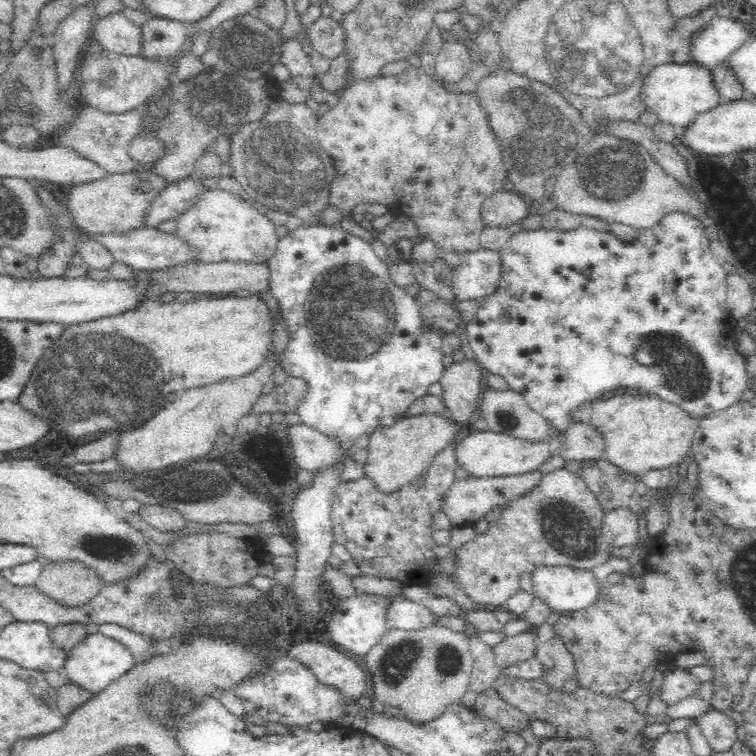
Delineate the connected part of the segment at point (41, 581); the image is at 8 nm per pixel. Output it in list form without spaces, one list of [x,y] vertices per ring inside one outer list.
[[[76,559],[44,561],[35,582],[40,592],[68,607],[87,604],[103,584],[100,572]]]

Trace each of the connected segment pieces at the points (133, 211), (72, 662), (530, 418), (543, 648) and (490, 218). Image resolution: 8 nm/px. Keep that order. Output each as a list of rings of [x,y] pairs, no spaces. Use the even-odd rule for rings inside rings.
[[[150,171],[109,173],[100,180],[71,186],[67,208],[73,222],[88,237],[91,235],[126,235],[147,224],[147,212],[153,200],[170,183],[161,173]]]
[[[96,632],[86,635],[66,653],[66,662],[62,664],[61,670],[68,682],[95,695],[102,692],[115,680],[120,679],[135,665],[132,653],[128,652],[122,643]]]
[[[485,387],[481,393],[477,414],[487,422],[489,429],[524,440],[542,440],[548,435],[546,419],[513,390],[493,390]]]
[[[558,634],[546,642],[538,642],[535,657],[547,666],[543,679],[548,680],[554,688],[566,688],[571,691],[579,685],[572,653]]]
[[[513,190],[496,191],[484,199],[481,217],[486,227],[506,227],[516,224],[530,214],[521,194]]]

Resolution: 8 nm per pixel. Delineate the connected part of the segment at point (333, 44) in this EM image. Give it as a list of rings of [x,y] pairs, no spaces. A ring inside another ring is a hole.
[[[324,16],[318,18],[308,29],[309,42],[312,44],[313,51],[330,60],[344,52],[345,35],[341,23]]]

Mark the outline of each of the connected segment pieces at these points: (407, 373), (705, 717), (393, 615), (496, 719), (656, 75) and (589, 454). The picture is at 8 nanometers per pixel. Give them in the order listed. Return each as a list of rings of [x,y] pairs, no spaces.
[[[324,222],[318,224],[303,224],[286,234],[279,240],[277,249],[268,261],[270,266],[269,287],[271,294],[280,306],[282,322],[288,324],[288,332],[292,334],[292,340],[287,343],[284,354],[277,357],[278,362],[288,377],[303,376],[307,380],[308,392],[304,395],[302,404],[296,413],[301,418],[301,423],[306,426],[337,436],[345,448],[353,446],[363,435],[372,435],[380,426],[394,424],[407,416],[406,411],[414,400],[428,395],[428,386],[438,382],[449,361],[443,354],[443,340],[441,331],[432,331],[422,327],[420,322],[420,309],[414,297],[408,295],[404,288],[398,287],[390,278],[387,262],[382,261],[372,250],[369,241],[348,233],[339,224],[326,225]]]
[[[712,708],[695,718],[696,725],[706,737],[713,752],[728,752],[737,742],[735,721],[724,711]]]
[[[396,599],[390,604],[385,619],[390,629],[422,630],[437,624],[437,618],[424,606],[407,599]]]
[[[493,686],[478,693],[474,705],[470,708],[480,719],[494,723],[506,733],[525,735],[530,727],[531,718],[508,704]]]
[[[691,62],[662,64],[651,69],[650,73],[642,76],[638,96],[646,105],[646,110],[654,113],[661,122],[673,125],[676,129],[686,129],[694,116],[719,105],[718,91],[709,70]]]
[[[572,422],[563,432],[564,448],[559,452],[564,461],[606,459],[603,432],[589,422]]]

